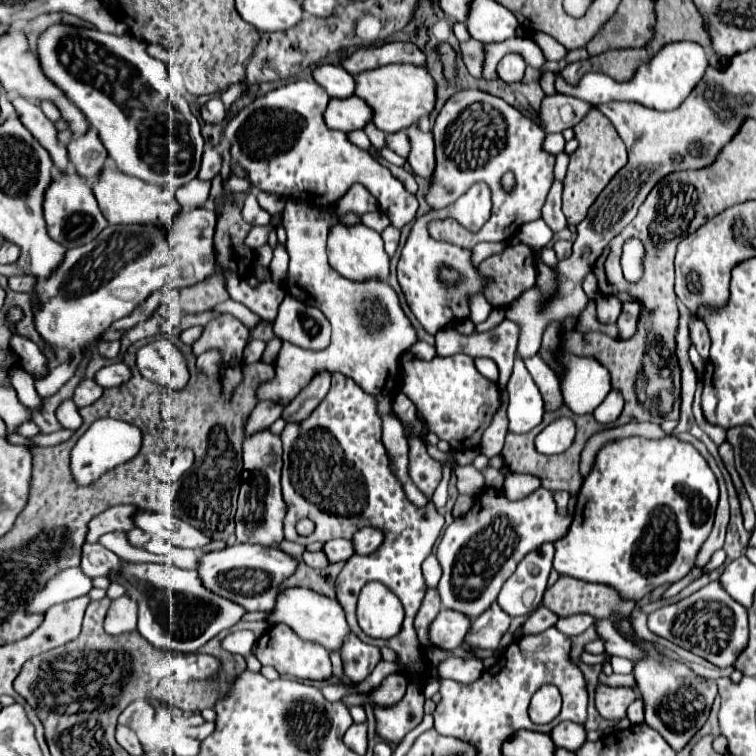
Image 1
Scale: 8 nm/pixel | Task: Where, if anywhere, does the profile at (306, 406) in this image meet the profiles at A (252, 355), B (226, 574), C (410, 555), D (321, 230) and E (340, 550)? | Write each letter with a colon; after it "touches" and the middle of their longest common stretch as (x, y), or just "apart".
A: apart
B: apart
C: touches (317, 404)
D: touches (309, 382)
E: apart

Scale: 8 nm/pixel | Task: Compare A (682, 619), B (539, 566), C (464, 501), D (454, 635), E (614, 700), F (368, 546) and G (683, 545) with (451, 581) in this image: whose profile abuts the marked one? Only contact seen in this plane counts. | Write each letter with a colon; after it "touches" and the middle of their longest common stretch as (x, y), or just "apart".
A: apart
B: touches (521, 560)
C: touches (467, 510)
D: touches (459, 611)
E: apart
F: apart
G: touches (568, 529)

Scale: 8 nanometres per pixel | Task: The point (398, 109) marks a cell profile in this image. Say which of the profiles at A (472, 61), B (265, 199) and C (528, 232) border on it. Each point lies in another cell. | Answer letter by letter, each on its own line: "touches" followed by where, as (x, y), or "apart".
A: apart
B: apart
C: apart

